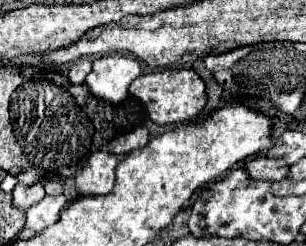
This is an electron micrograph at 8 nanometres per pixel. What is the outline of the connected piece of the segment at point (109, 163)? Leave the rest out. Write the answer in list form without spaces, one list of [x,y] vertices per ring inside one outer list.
[[[97,151],[87,159],[87,165],[75,175],[79,195],[105,195],[115,187],[117,157],[109,151]]]

